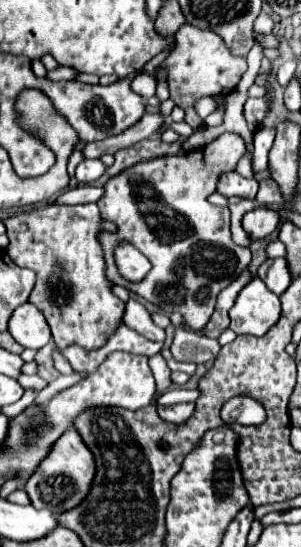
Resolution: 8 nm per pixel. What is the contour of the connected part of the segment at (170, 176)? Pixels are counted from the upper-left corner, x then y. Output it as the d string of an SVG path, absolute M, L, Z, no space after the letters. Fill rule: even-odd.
M224 133L218 139L214 139L212 143L208 143L202 151L198 149L198 151L190 151L182 157L174 155L174 157L154 159L148 163L139 163L135 165L138 167L138 171L136 168L133 168L132 171L124 170L120 175L108 180L104 186L104 195L97 202L100 217L104 217L104 221L112 221L118 227L116 234L101 232L98 237L105 255L108 279L114 285L122 285L130 293L136 293L142 299L146 299L158 307L164 307L166 313L180 313L192 331L200 331L208 323L208 319L214 311L214 305L216 305L216 295L224 287L228 287L250 265L250 249L236 245L230 237L230 211L226 207L216 207L206 201L206 197L216 191L218 177L222 173L234 171L238 159L244 155L244 151L246 151L246 143L238 133ZM137 184L142 185L142 199L128 199L132 189L135 188L131 186ZM120 241L128 241L128 243L136 245L140 249L140 253L144 253L154 267L140 283L124 281L116 269L114 247Z

